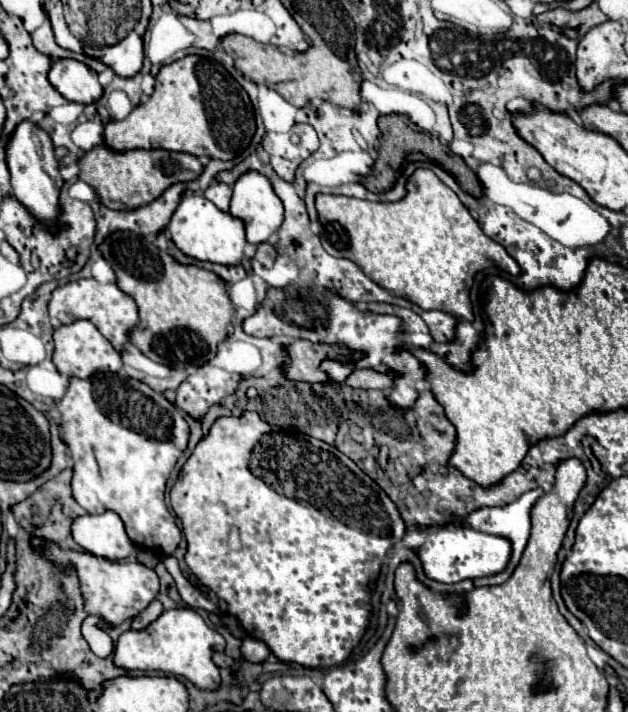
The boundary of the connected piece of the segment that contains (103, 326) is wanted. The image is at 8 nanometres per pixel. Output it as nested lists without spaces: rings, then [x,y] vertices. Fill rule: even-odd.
[[[92,277],[70,281],[66,285],[56,287],[50,295],[50,301],[48,301],[48,313],[50,313],[52,321],[56,321],[56,323],[72,323],[72,321],[78,321],[78,319],[88,319],[90,323],[94,323],[100,329],[100,333],[118,351],[122,351],[124,343],[128,341],[128,337],[126,337],[128,331],[138,323],[136,301],[130,295],[126,295],[124,291],[120,291],[118,285],[100,283]]]

